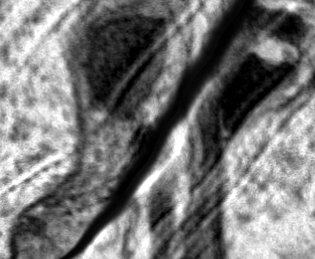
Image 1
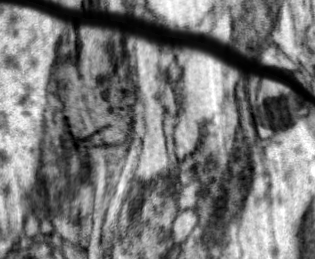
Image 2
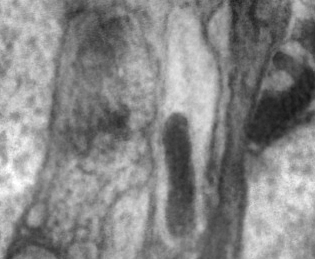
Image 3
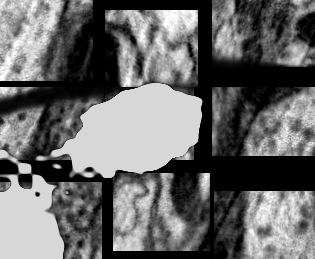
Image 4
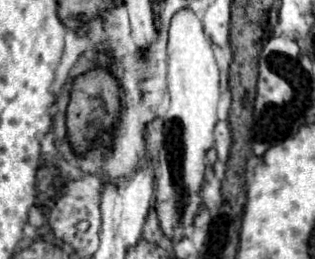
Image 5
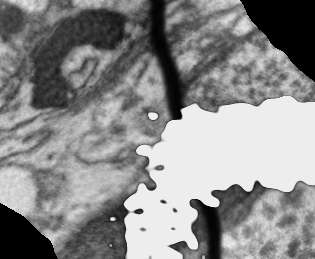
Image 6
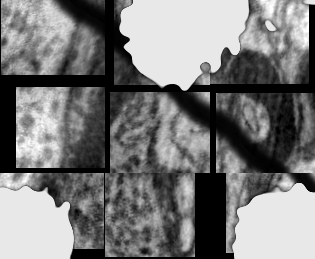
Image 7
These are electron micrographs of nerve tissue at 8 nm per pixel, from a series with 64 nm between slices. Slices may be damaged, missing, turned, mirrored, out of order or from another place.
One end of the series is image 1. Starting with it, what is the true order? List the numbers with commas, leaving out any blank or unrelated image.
1, 4, 3, 5, 2, 7, 6

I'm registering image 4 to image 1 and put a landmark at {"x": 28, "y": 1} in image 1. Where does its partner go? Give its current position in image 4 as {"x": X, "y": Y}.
{"x": 8, "y": 12}

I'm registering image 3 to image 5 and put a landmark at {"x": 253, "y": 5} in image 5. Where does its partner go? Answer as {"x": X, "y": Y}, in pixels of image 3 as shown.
{"x": 259, "y": 6}

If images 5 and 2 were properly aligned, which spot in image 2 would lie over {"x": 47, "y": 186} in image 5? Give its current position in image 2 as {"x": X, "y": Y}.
{"x": 52, "y": 163}

